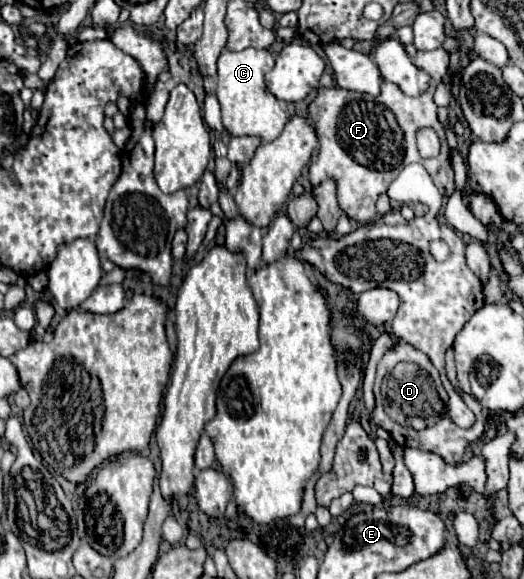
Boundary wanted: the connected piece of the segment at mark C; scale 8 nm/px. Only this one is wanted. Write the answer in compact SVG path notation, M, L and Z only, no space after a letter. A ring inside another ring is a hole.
M246 48L242 52L224 50L218 58L218 102L222 108L222 124L232 136L258 136L262 142L276 140L288 120L280 102L264 84L266 72L274 68L274 56L268 50Z

